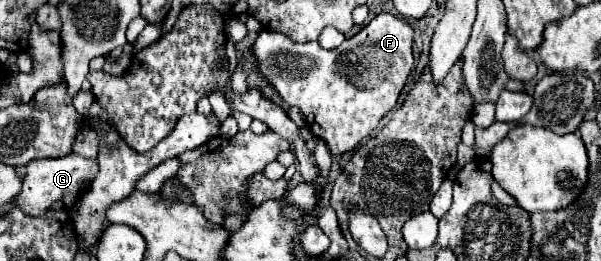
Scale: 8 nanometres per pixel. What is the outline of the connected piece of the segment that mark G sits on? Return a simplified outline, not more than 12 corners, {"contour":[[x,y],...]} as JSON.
{"contour":[[75,153],[29,161],[17,207],[43,215],[77,203],[97,161]]}

